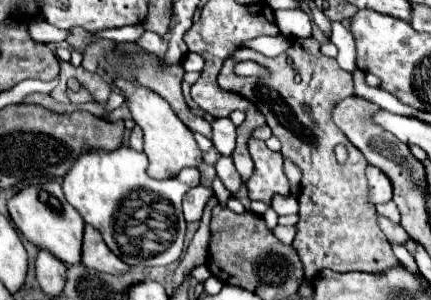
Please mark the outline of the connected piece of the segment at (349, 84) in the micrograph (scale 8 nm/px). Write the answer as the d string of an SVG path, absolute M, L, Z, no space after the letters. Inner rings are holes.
M309 36L309 38L299 38L295 42L291 42L291 48L285 54L279 54L275 58L267 58L251 48L237 48L231 54L233 62L241 62L241 60L255 60L257 64L265 66L269 70L267 78L241 78L231 74L233 70L221 70L217 84L227 90L227 92L235 92L243 98L247 98L249 102L253 102L263 114L265 120L269 124L269 128L273 130L273 136L277 136L281 140L281 156L291 160L299 170L301 170L301 194L299 194L299 224L297 224L297 236L293 240L293 246L299 252L299 258L305 266L305 276L311 280L315 278L321 270L329 268L335 272L385 272L387 268L397 264L397 258L391 250L389 240L385 238L385 234L381 232L381 228L377 226L377 210L375 206L367 200L367 178L365 178L365 156L347 142L345 136L341 136L341 130L337 130L337 126L333 126L333 120L329 118L331 110L333 110L333 102L337 102L337 98L347 98L353 94L353 78L349 72L341 70L337 66L335 60L327 58L321 54L321 44ZM295 76L301 76L299 82L295 82ZM301 104L309 104L311 106L311 114L305 114L301 110ZM343 144L347 146L347 150L351 152L351 158L347 158L345 164L339 164L335 158L335 146Z

